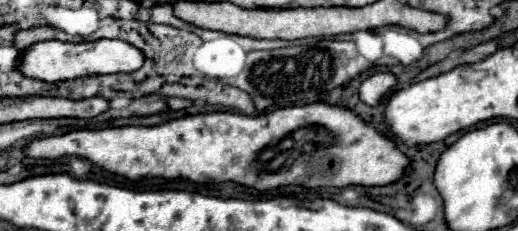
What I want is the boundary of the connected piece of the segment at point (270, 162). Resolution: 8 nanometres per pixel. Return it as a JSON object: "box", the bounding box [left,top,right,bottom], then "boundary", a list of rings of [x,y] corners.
{"box":[23,104,409,190],"boundary":[[[307,104],[307,106],[289,106],[279,108],[261,116],[245,116],[233,112],[211,112],[175,118],[159,126],[125,126],[125,128],[105,128],[105,130],[73,130],[63,136],[35,138],[23,148],[29,158],[59,160],[63,156],[85,158],[91,164],[125,176],[129,180],[143,178],[187,178],[191,182],[235,182],[255,190],[273,190],[287,184],[299,184],[309,188],[319,186],[337,186],[345,188],[351,184],[357,186],[387,186],[397,182],[409,170],[409,158],[375,128],[367,126],[347,108],[329,106],[329,104]]]}

